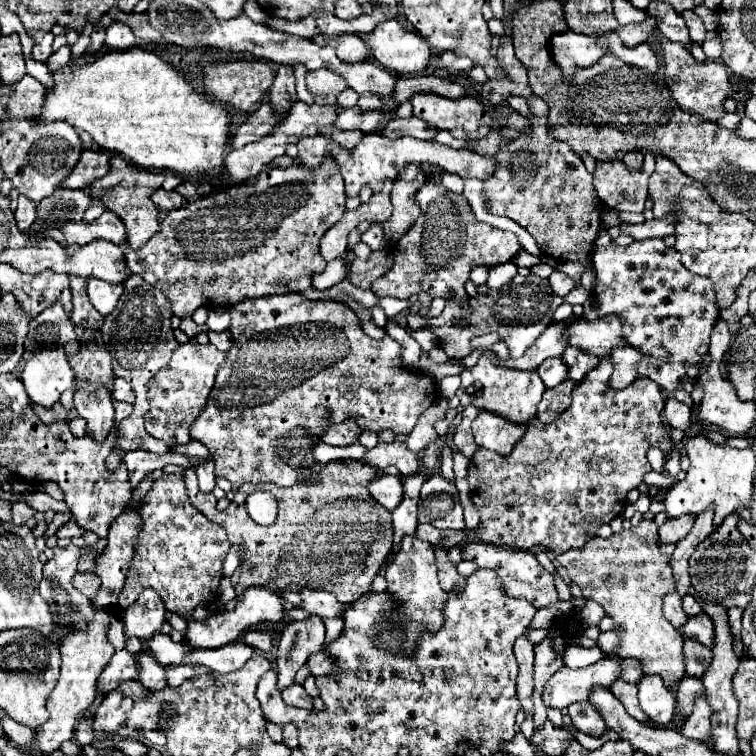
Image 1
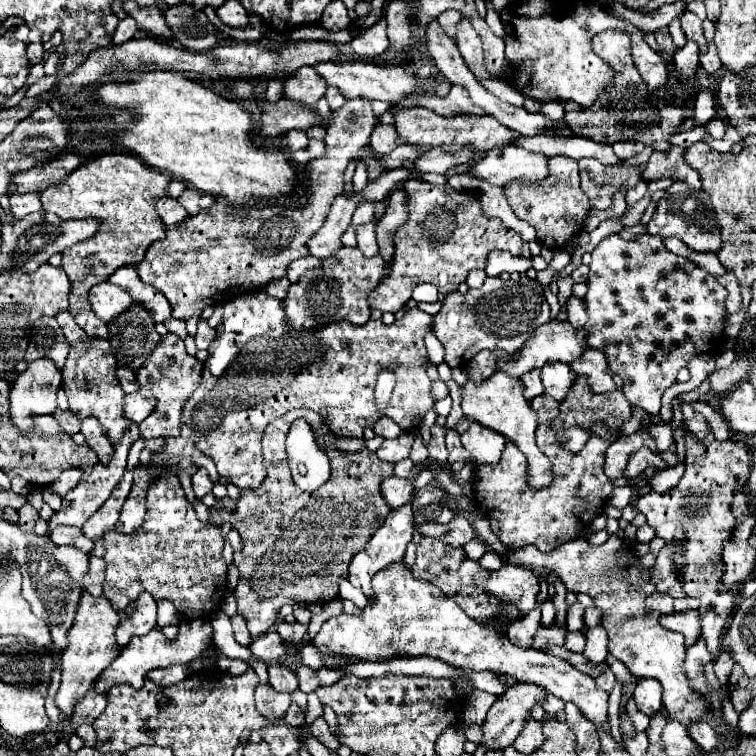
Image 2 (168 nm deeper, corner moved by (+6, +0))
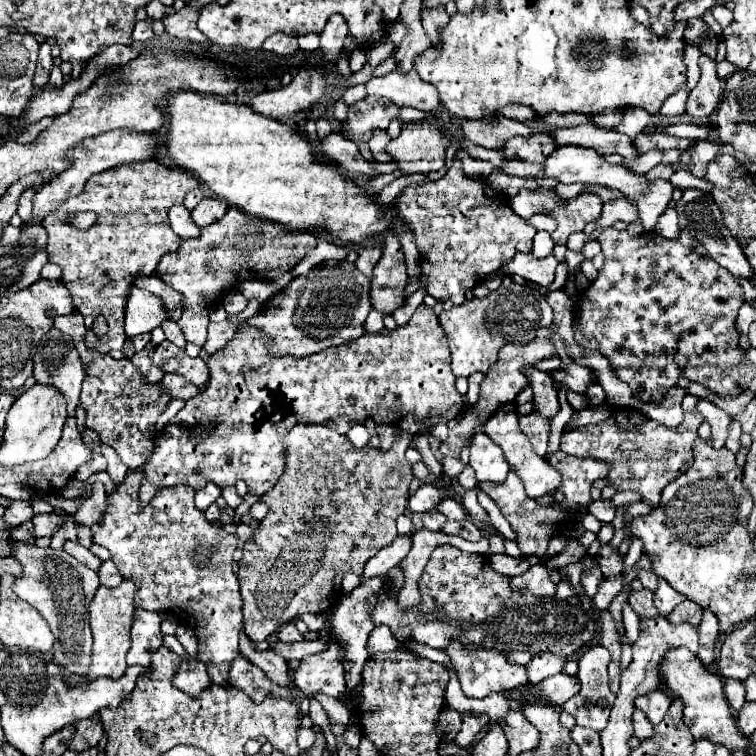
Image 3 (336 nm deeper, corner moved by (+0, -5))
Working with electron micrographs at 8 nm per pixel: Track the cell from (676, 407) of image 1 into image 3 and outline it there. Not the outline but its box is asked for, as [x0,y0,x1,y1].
[697,399,733,449]

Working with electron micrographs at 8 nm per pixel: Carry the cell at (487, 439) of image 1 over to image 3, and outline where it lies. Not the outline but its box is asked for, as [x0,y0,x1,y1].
[471,433,509,483]

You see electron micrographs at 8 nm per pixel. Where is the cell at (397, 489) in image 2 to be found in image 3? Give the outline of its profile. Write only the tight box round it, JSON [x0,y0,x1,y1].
[409,483,445,513]

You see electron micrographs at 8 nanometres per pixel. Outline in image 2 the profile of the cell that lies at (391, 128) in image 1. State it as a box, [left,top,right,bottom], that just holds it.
[369,124,401,154]

